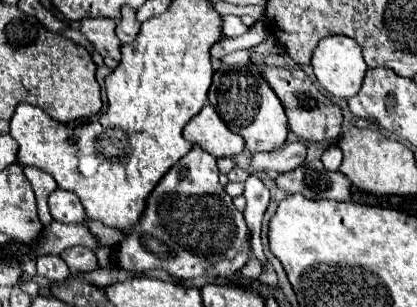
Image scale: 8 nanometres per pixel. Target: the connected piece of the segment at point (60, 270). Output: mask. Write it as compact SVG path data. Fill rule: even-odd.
M39 256L37 274L53 282L63 282L69 276L69 266L61 260L61 256Z

